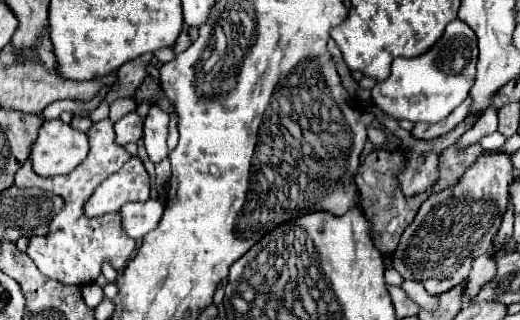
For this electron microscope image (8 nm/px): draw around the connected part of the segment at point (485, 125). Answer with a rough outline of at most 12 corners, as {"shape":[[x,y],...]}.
{"shape":[[491,107],[481,115],[467,133],[455,143],[467,149],[481,137],[497,131],[497,109]]}

